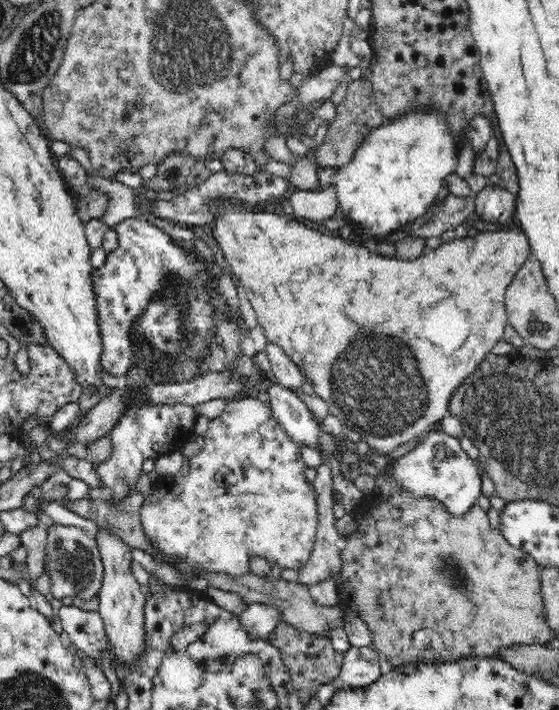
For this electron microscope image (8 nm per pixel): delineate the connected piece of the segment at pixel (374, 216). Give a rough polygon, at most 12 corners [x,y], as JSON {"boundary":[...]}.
{"boundary":[[438,111],[371,130],[348,164],[320,167],[360,238],[430,208],[456,171]]}

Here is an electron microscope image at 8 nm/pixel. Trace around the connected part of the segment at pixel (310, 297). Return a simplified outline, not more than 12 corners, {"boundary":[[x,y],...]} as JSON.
{"boundary":[[215,204],[268,342],[363,449],[449,414],[532,256]]}

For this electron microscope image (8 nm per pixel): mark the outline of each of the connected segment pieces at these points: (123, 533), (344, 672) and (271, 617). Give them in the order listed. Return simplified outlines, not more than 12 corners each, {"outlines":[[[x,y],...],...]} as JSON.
{"outlines":[[[134,488],[119,503],[84,498],[65,507],[149,552]],[[350,647],[339,677],[350,688],[376,682],[382,674],[378,651]],[[249,604],[238,617],[255,641],[283,621],[278,607]]]}

